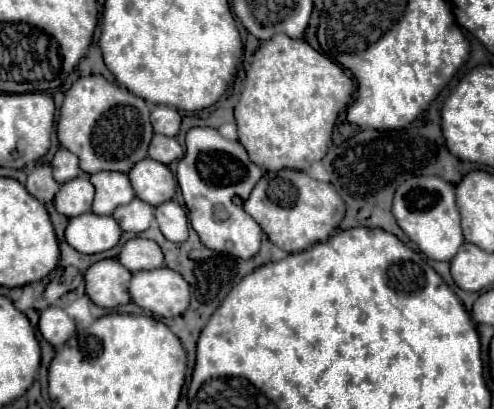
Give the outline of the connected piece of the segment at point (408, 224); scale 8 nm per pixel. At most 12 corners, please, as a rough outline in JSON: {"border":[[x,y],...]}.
{"border":[[416,176],[392,212],[432,260],[452,260],[464,242],[454,184]]}

